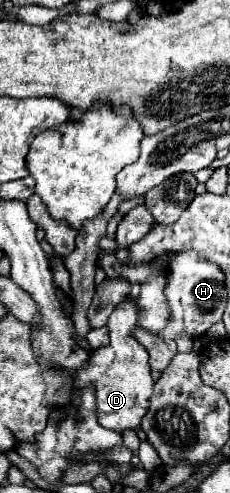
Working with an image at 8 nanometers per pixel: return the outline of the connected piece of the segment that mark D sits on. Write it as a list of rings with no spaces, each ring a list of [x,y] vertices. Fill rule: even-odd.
[[[123,301],[119,303],[119,307],[115,307],[115,311],[111,313],[109,317],[109,339],[111,343],[107,347],[101,347],[101,349],[95,349],[91,355],[89,355],[89,363],[77,371],[75,375],[75,385],[73,385],[73,395],[81,395],[81,389],[83,387],[89,387],[93,385],[95,387],[95,413],[97,413],[97,421],[99,425],[103,423],[105,429],[111,429],[111,431],[117,431],[117,433],[123,433],[125,429],[137,429],[139,423],[141,423],[141,417],[147,413],[147,407],[149,407],[149,397],[153,393],[153,377],[151,377],[151,367],[149,367],[149,355],[147,351],[143,349],[143,345],[139,345],[135,339],[131,339],[131,331],[137,327],[137,317],[139,317],[139,311],[135,311],[135,301]]]

